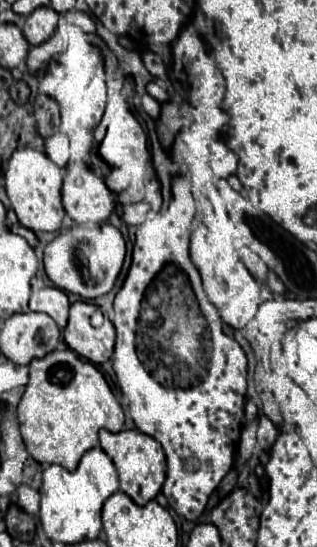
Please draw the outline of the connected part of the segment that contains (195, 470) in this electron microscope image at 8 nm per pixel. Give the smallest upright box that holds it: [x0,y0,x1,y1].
[113,181,247,521]

